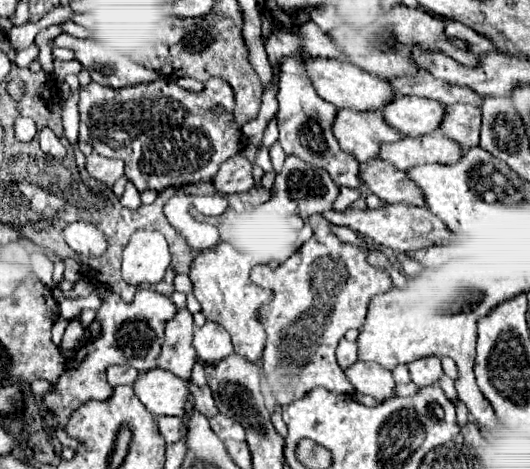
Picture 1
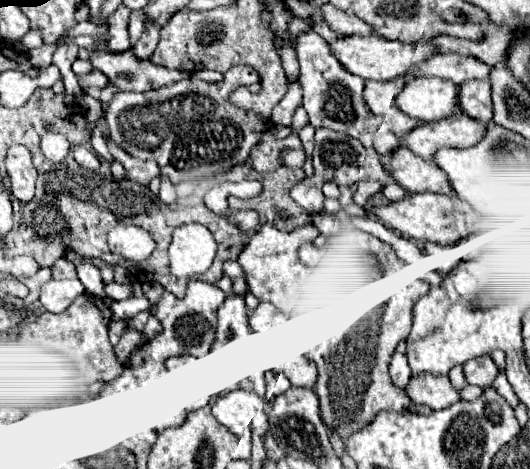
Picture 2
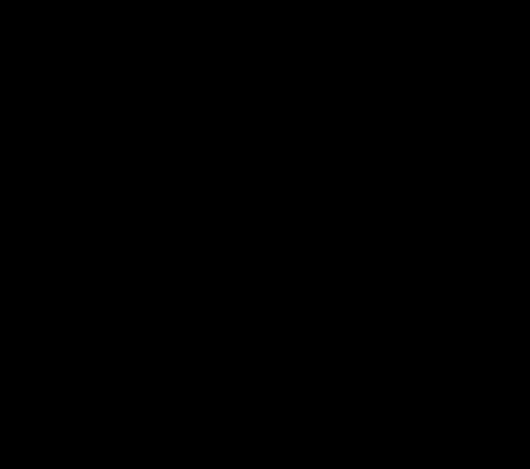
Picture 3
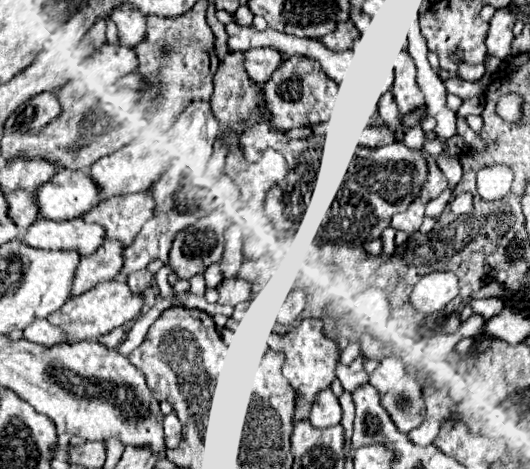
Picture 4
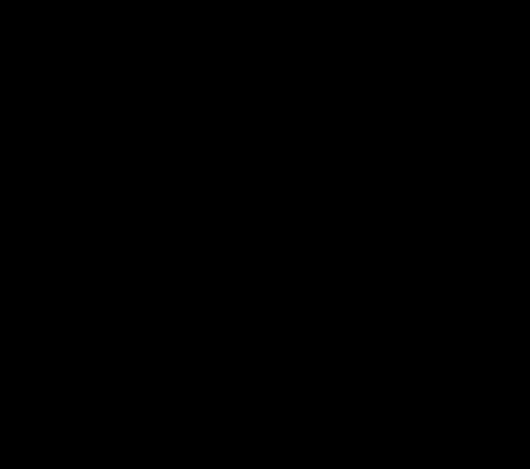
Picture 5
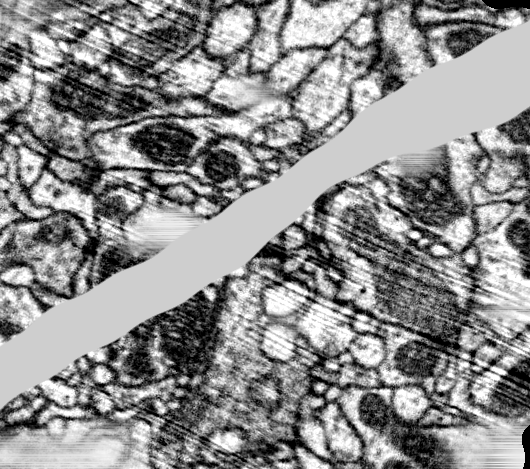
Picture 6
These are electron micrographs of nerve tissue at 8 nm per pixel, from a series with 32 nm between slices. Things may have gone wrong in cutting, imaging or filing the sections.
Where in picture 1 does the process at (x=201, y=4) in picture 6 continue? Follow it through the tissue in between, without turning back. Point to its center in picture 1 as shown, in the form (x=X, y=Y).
(x=383, y=48)

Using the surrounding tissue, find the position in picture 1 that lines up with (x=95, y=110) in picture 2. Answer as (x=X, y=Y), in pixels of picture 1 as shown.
(x=69, y=100)

